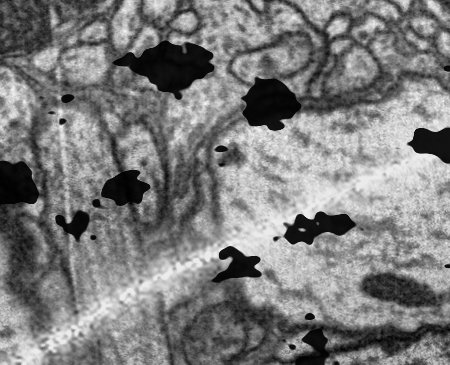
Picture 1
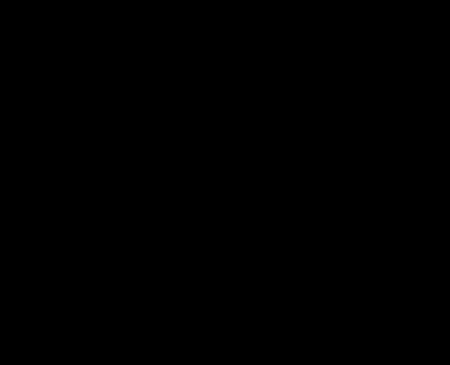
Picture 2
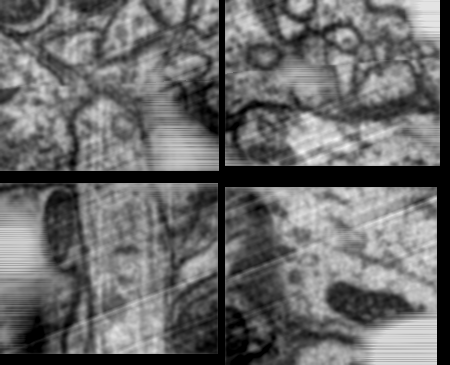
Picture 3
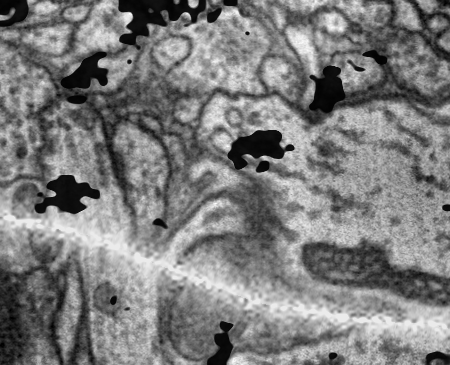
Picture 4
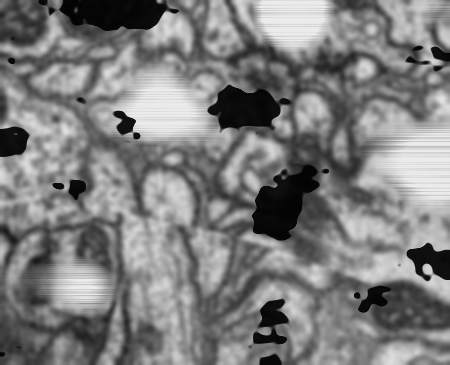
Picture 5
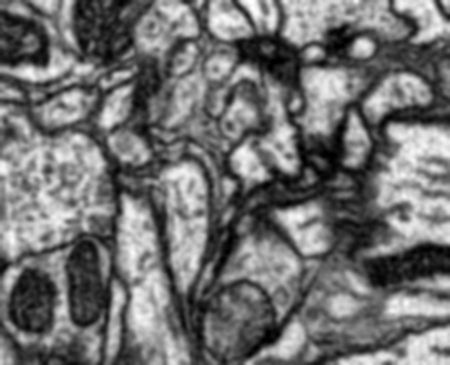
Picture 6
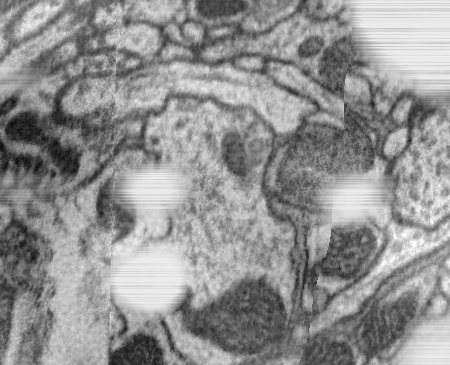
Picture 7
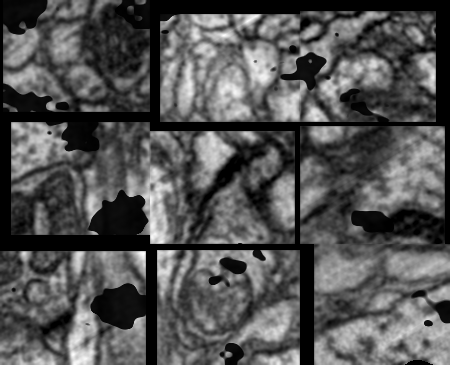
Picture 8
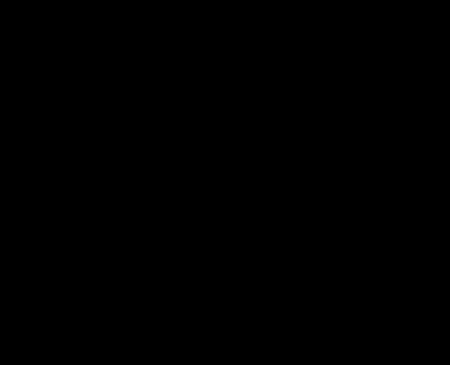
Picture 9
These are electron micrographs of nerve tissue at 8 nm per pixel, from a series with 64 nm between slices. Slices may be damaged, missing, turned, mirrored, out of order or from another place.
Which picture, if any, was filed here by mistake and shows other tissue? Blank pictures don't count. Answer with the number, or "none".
7

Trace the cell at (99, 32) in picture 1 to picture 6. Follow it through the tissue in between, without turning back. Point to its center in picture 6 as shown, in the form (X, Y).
(114, 79)

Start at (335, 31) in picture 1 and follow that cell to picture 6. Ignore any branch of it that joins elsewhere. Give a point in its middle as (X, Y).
(364, 47)

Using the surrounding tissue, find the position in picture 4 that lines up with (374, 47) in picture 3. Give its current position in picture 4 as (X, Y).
(363, 25)

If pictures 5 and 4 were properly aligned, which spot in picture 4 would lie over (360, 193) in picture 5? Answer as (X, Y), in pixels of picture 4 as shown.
(332, 152)

